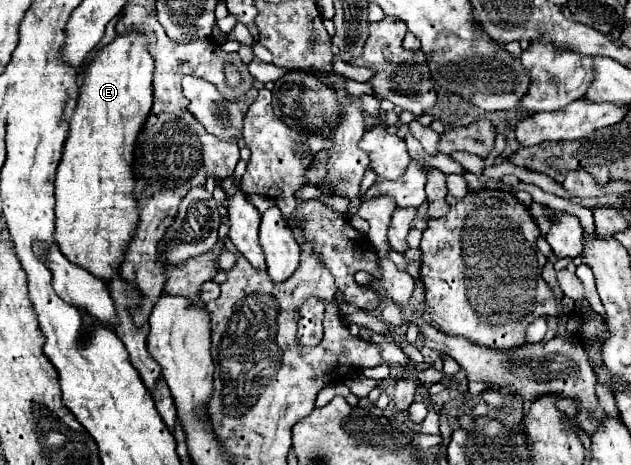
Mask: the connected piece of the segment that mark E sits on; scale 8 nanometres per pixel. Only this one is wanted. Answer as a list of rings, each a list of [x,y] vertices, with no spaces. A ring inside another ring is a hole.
[[[125,34],[117,36],[105,46],[97,58],[81,70],[81,86],[75,114],[71,118],[71,130],[63,148],[63,158],[57,168],[55,180],[55,244],[67,260],[89,270],[93,276],[109,282],[125,262],[125,250],[133,240],[139,222],[139,206],[135,200],[135,174],[133,174],[133,150],[137,136],[153,106],[153,58],[147,52],[145,36]]]

